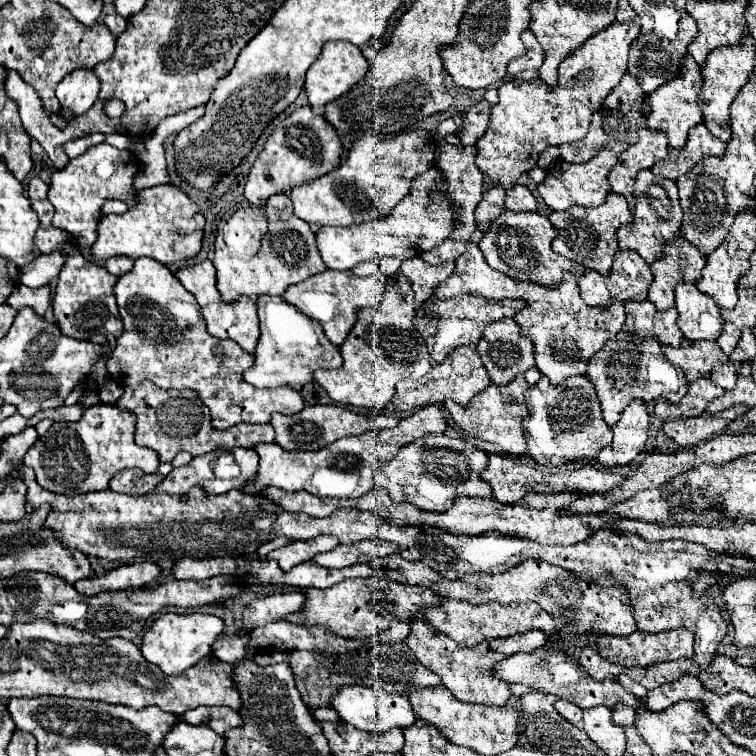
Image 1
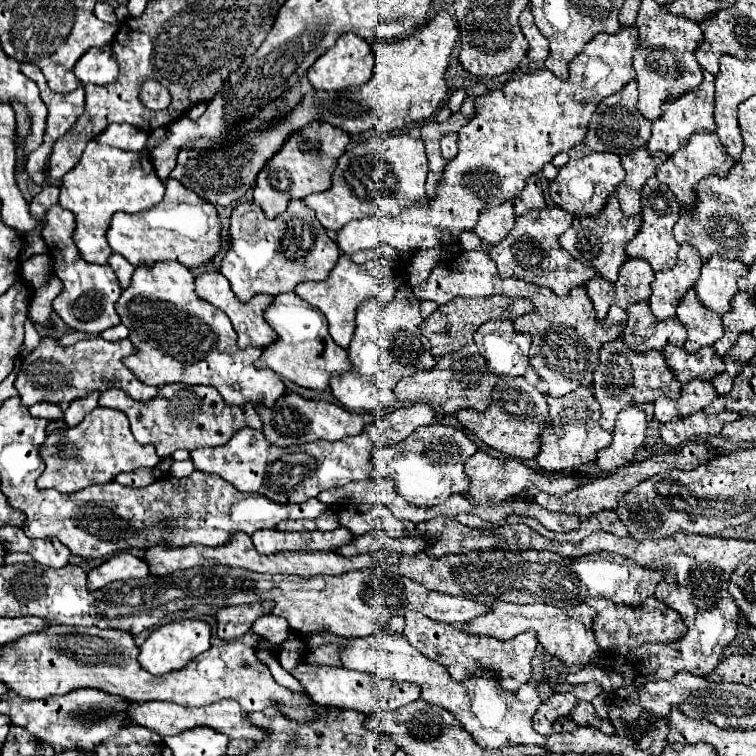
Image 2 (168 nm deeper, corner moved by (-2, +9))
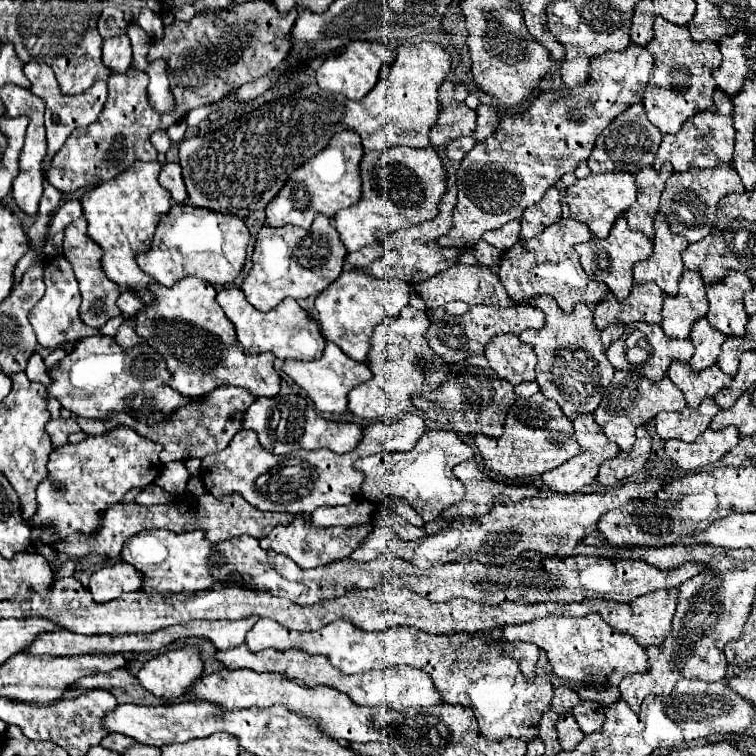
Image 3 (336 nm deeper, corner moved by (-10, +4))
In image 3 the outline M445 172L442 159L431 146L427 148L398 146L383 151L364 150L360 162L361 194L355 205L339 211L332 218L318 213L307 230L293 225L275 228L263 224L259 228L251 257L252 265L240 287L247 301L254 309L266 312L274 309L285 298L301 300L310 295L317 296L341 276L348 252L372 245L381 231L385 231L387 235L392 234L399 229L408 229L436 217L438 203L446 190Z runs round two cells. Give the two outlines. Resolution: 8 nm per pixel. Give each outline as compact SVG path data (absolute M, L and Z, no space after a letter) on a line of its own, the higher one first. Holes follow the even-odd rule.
M431 146L364 150L360 162L360 199L332 217L332 224L339 232L347 252L372 245L381 231L392 234L436 217L438 203L446 190L445 172L442 159Z
M318 213L307 230L293 225L275 228L263 224L258 232L252 265L240 287L247 301L258 311L271 311L285 298L301 300L310 295L317 296L344 271L347 248L333 226L332 218L327 215Z

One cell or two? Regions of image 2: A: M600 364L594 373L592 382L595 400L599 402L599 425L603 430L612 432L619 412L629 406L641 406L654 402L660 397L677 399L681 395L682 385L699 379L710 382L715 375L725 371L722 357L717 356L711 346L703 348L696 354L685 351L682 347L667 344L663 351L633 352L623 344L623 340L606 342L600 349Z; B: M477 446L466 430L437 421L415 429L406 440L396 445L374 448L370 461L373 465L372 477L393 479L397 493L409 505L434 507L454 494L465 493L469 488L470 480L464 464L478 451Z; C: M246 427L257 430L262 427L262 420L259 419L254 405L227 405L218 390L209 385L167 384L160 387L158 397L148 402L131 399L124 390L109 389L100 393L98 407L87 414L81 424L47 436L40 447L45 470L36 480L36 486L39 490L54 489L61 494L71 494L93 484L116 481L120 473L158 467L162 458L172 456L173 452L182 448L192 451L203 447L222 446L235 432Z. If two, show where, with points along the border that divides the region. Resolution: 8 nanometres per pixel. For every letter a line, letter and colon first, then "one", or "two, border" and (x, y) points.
A: two, border (662, 351), (661, 353), (666, 364), (681, 385)
B: one
C: two, border (98, 407), (121, 411), (128, 419), (132, 435), (139, 442), (150, 444), (161, 459)

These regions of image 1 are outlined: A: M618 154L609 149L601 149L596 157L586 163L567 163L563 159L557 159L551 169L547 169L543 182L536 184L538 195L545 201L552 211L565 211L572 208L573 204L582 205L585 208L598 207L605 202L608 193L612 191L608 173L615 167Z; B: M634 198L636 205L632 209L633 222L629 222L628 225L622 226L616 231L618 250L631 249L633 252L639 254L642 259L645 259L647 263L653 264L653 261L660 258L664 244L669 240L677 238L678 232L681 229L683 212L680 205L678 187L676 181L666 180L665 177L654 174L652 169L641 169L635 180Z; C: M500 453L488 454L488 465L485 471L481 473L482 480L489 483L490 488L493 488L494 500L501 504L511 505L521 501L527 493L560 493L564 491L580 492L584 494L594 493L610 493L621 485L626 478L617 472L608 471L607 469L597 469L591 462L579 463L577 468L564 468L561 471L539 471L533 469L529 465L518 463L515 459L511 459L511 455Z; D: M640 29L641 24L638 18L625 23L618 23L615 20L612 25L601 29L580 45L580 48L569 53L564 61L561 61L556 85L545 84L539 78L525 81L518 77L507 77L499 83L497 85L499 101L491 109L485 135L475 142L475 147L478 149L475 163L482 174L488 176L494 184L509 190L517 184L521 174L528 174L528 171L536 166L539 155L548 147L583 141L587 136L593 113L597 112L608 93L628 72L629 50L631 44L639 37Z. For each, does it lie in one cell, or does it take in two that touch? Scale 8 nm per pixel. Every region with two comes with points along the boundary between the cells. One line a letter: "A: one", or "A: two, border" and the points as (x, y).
A: one
B: one
C: one
D: one

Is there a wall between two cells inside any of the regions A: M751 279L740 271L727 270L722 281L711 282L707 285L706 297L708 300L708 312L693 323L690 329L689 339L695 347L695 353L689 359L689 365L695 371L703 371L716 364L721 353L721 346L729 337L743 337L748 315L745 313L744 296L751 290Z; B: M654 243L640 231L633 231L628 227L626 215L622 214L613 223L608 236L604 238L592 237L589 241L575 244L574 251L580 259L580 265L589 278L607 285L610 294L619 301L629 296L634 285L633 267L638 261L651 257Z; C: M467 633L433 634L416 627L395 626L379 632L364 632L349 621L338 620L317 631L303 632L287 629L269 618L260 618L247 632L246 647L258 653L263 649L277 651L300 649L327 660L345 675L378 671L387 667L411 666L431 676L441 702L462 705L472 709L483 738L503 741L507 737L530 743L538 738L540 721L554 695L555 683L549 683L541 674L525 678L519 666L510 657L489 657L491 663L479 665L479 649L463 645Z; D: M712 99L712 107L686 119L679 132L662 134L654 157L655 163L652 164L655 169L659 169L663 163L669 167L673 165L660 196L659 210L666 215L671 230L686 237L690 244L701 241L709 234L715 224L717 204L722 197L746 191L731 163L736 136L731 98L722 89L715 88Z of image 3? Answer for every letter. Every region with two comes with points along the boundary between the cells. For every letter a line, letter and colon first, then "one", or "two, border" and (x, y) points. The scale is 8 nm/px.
A: two, border (706, 315), (707, 320), (716, 329), (729, 336)
B: one
C: one
D: two, border (730, 163), (720, 160), (709, 167), (692, 167), (686, 170), (671, 172)

